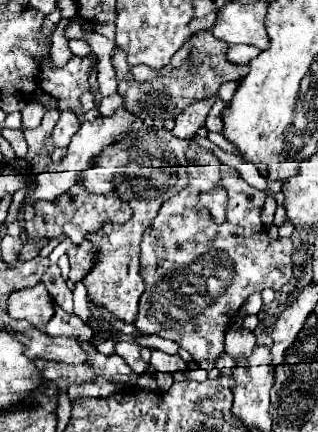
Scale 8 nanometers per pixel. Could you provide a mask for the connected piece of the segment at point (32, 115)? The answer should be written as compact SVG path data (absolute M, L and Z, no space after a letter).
M30 101L24 105L22 109L22 129L36 129L40 123L42 123L42 117L44 117L44 109L42 105Z

